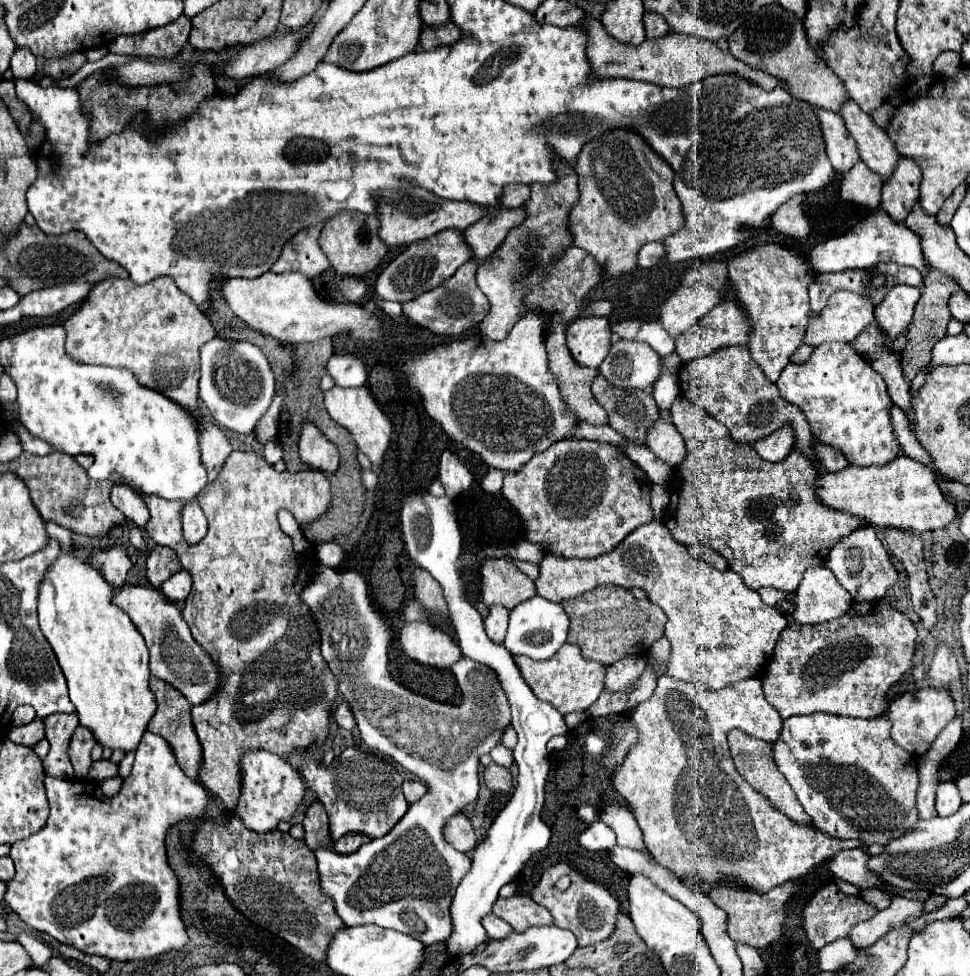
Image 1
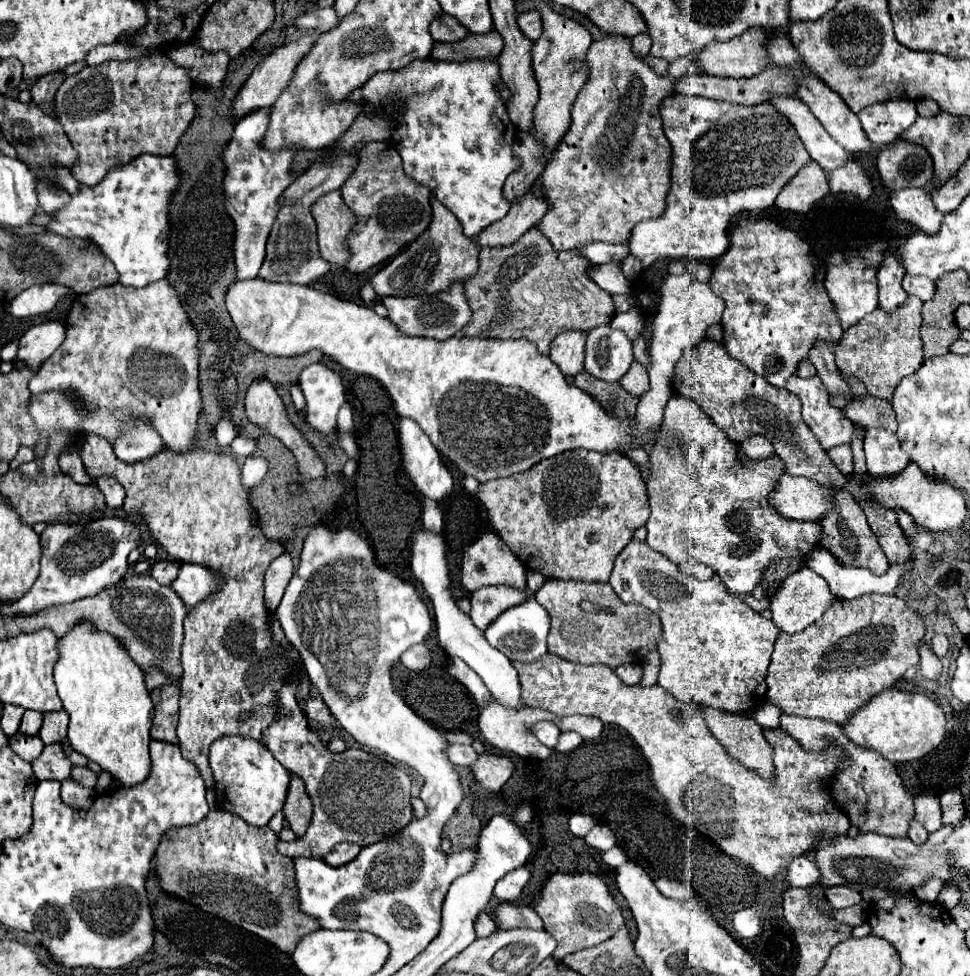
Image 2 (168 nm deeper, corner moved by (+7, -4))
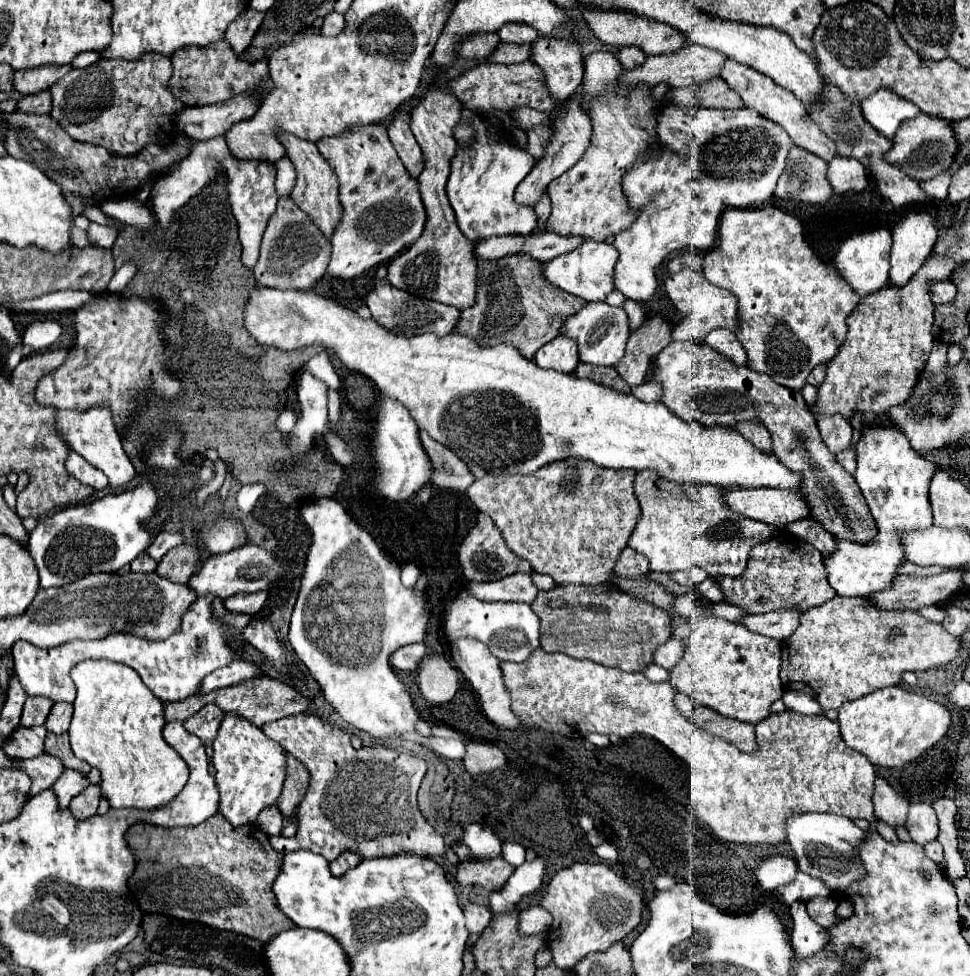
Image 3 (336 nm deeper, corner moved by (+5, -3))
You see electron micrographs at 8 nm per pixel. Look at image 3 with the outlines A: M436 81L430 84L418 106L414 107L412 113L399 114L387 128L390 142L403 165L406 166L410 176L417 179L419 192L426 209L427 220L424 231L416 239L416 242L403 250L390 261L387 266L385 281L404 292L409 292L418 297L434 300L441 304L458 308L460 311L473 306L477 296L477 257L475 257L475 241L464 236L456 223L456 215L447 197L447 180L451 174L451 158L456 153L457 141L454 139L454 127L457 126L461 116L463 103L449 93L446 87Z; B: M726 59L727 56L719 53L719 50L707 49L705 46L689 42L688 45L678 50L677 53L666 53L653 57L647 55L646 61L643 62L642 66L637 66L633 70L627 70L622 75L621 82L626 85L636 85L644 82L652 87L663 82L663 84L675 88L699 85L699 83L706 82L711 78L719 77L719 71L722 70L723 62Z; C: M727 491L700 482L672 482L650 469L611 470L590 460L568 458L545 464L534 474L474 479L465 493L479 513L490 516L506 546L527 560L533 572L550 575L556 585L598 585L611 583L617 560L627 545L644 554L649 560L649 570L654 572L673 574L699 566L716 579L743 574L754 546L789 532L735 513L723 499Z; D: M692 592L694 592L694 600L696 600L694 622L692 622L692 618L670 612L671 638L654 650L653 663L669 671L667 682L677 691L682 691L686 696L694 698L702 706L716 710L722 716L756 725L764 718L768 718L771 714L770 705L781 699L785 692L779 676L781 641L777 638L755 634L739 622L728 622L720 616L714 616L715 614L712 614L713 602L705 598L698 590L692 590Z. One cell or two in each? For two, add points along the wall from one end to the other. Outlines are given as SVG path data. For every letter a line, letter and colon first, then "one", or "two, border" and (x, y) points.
A: two, border (410, 115), (409, 129), (420, 147), (423, 161), (423, 167), (417, 178)
B: one
C: two, border (637, 471), (634, 476), (633, 492), (641, 515), (627, 539), (628, 544)
D: two, border (671, 637), (679, 639), (684, 644), (684, 653), (669, 671)

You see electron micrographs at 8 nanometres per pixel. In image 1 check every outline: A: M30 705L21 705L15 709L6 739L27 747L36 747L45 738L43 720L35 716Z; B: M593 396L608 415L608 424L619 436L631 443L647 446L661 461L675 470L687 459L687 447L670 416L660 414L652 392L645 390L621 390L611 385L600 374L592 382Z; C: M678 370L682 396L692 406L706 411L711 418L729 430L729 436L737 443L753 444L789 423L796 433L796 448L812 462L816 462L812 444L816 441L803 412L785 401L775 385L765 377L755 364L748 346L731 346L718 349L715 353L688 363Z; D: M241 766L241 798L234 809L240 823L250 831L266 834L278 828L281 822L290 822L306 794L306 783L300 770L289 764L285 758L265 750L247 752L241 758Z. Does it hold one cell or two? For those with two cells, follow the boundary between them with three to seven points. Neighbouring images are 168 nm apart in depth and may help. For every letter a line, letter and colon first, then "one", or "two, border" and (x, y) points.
A: two, border (35, 716), (30, 722), (11, 726)
B: two, border (660, 414), (646, 435), (645, 442), (647, 445)
C: one
D: one

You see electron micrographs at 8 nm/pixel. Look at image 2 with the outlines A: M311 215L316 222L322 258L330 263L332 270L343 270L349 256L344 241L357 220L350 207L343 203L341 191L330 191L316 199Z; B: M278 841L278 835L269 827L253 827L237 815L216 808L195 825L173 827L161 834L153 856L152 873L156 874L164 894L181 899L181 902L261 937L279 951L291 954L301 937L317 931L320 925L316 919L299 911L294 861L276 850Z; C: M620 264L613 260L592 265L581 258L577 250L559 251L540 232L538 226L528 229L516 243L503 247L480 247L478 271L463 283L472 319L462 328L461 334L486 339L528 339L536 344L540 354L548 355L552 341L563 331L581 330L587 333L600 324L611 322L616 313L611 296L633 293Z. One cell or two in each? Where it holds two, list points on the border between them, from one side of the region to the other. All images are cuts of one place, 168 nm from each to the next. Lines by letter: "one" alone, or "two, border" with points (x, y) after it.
A: one
B: one
C: two, border (589, 264), (586, 268), (587, 277), (611, 295)

